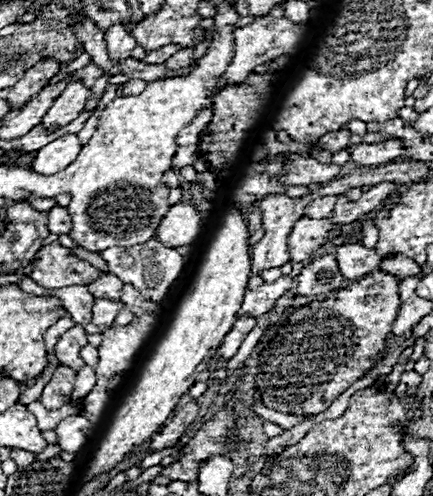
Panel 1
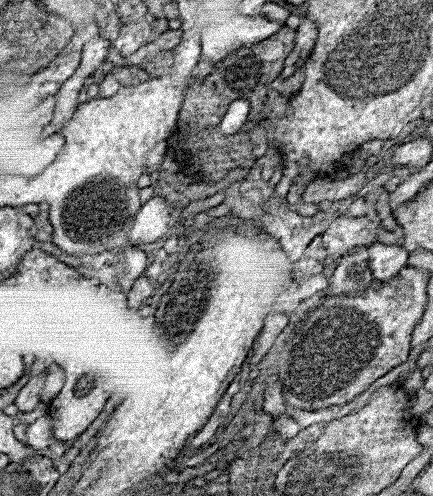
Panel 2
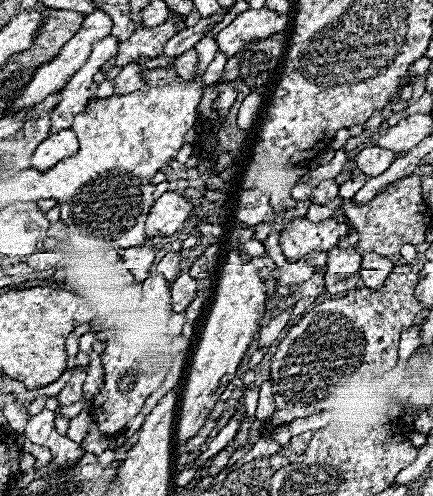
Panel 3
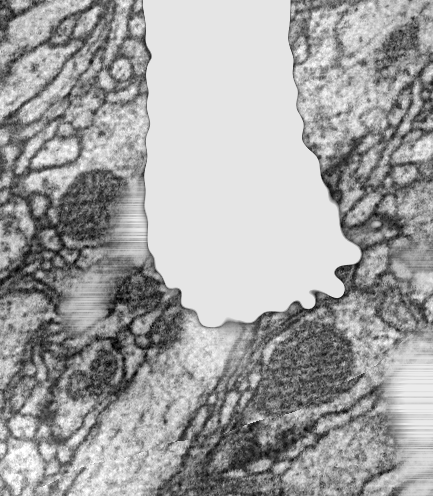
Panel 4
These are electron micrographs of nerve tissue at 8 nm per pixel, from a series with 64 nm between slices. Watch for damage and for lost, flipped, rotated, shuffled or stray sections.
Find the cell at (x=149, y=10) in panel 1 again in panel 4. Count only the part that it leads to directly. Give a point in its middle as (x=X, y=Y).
(x=139, y=24)

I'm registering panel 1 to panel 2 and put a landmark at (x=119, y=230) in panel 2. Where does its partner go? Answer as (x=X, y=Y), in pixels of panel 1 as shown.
(x=150, y=230)

